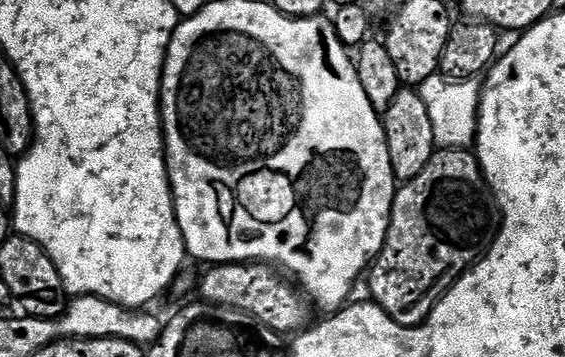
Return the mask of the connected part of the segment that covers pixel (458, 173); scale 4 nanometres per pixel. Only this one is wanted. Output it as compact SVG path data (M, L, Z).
M467 149L436 150L429 165L425 165L417 177L406 180L396 190L387 239L369 268L370 298L381 309L385 309L385 313L389 313L397 325L415 327L418 323L424 323L444 293L459 280L459 276L471 270L487 254L491 242L499 235L500 226L499 207L487 178L479 168L478 158Z

